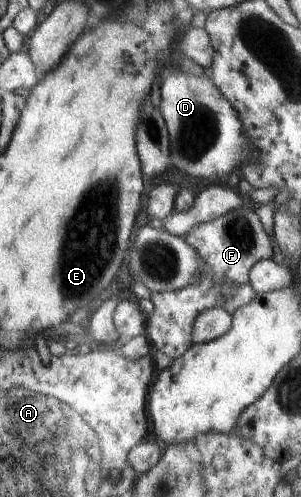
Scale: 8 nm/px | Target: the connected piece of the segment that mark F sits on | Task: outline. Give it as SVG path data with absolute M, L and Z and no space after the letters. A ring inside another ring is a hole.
M241 206L223 216L193 225L184 236L184 241L193 247L204 262L205 271L194 279L194 284L180 291L152 293L154 311L145 318L147 336L153 352L157 350L171 360L179 358L192 345L192 326L195 317L204 310L222 306L220 286L225 281L242 285L249 283L249 271L260 260L273 258L272 239L265 233L261 219L255 210Z

